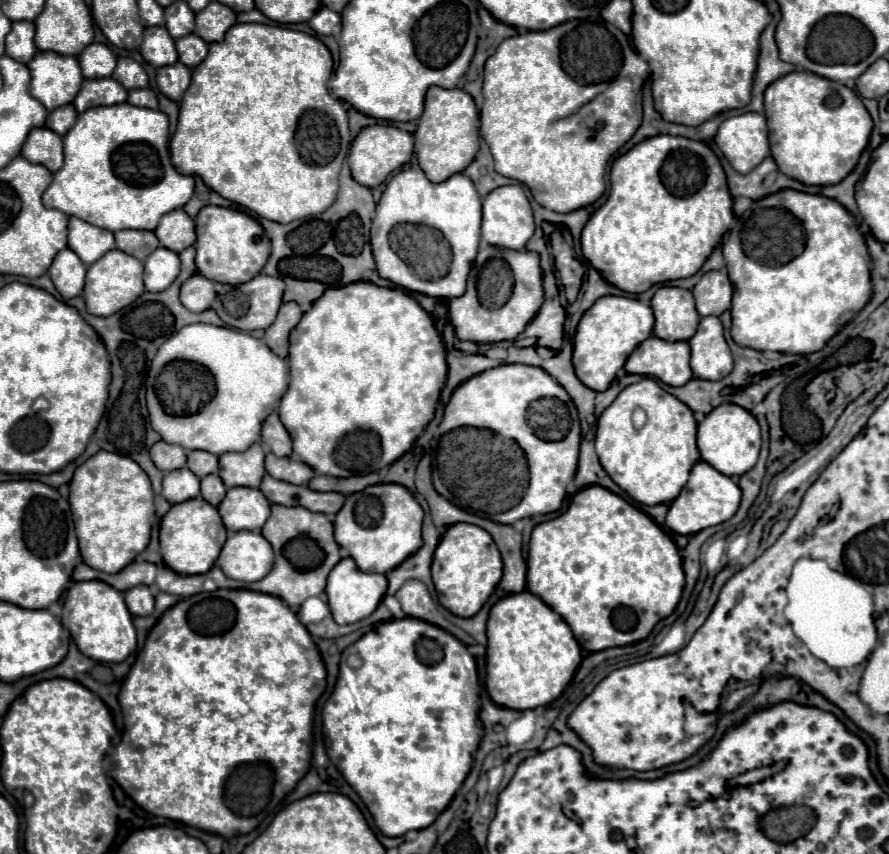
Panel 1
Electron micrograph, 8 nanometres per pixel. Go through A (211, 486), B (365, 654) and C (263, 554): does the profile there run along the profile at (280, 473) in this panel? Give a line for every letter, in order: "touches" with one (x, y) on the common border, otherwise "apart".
A: apart
B: apart
C: apart

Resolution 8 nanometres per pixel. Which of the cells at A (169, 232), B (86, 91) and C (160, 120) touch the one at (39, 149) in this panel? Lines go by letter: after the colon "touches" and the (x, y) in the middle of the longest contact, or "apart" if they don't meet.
A: apart
B: apart
C: touches (63, 156)

